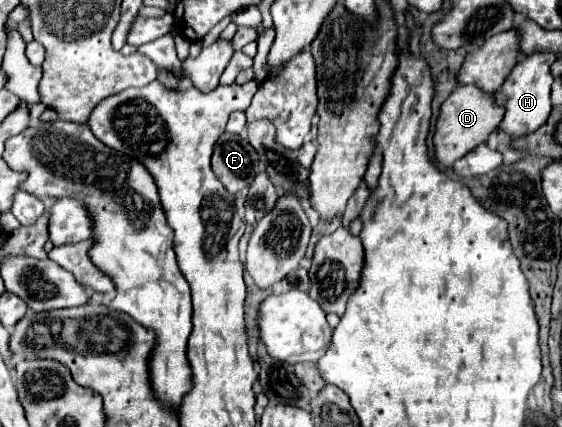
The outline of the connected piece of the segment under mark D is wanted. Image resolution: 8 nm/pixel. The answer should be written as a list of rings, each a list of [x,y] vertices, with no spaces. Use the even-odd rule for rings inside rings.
[[[459,85],[453,89],[453,93],[443,101],[441,113],[437,117],[433,145],[435,145],[435,159],[449,169],[457,159],[461,159],[465,153],[473,151],[477,145],[481,145],[495,129],[497,123],[501,123],[503,107],[499,107],[493,101],[493,95],[485,95],[481,89],[473,85]]]

